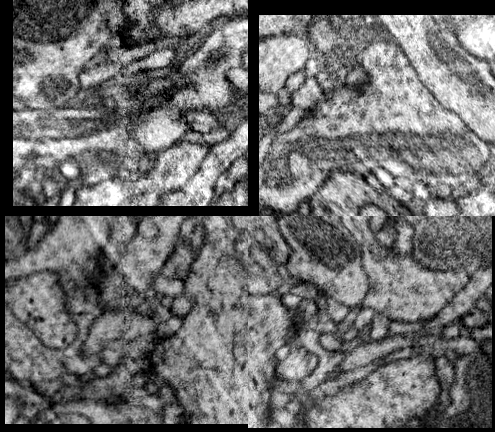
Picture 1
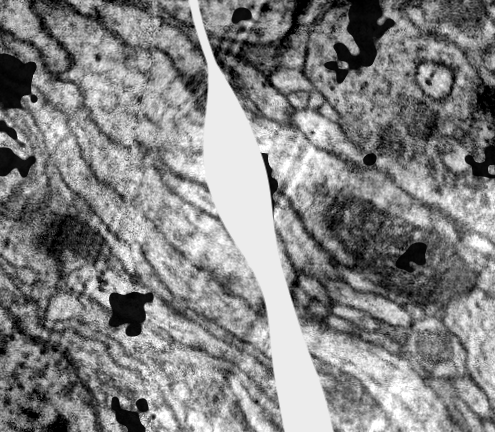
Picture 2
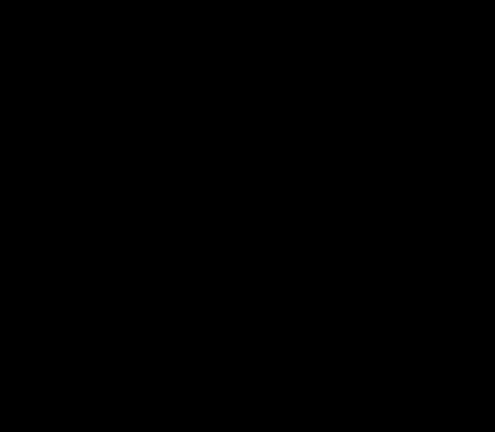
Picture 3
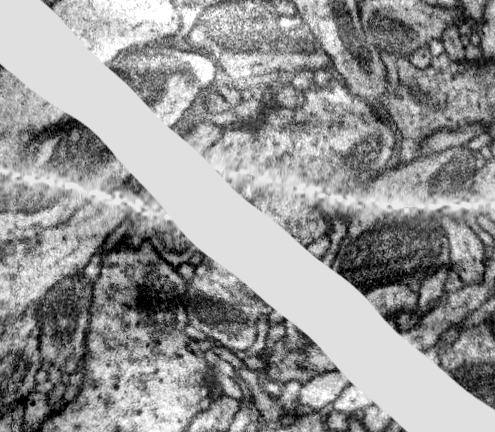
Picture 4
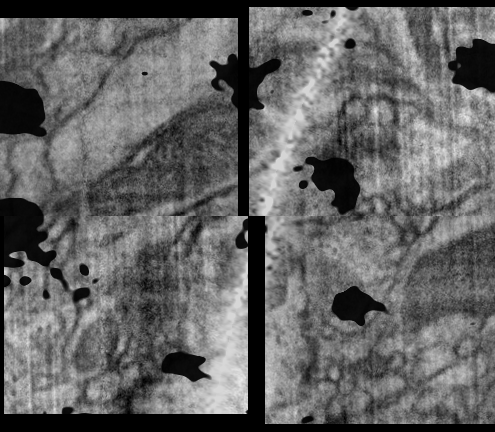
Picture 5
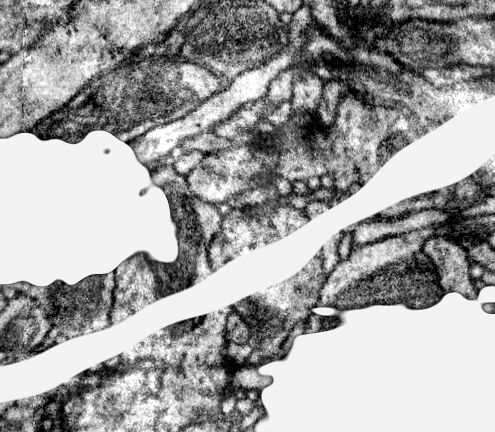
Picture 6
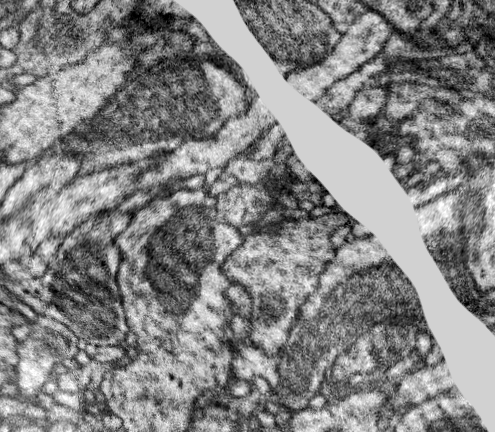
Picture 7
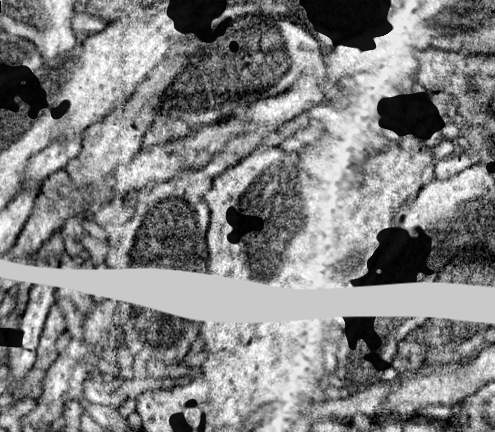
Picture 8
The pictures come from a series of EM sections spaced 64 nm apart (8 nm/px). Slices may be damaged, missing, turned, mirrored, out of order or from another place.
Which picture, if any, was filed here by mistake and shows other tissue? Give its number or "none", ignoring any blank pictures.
2

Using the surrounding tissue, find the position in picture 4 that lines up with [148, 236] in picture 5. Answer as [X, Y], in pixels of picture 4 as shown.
[64, 257]

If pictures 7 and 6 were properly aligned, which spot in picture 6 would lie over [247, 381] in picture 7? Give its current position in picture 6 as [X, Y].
[236, 395]

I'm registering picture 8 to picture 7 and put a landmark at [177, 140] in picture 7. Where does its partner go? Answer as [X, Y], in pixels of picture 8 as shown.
[242, 103]

